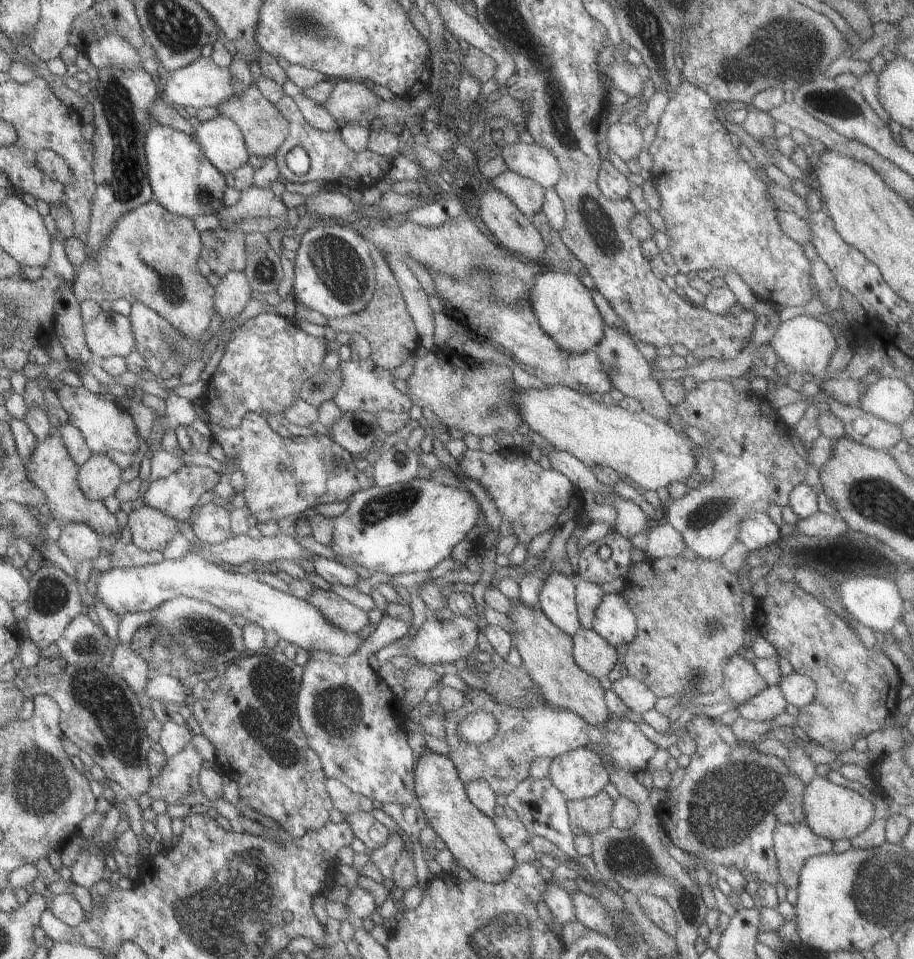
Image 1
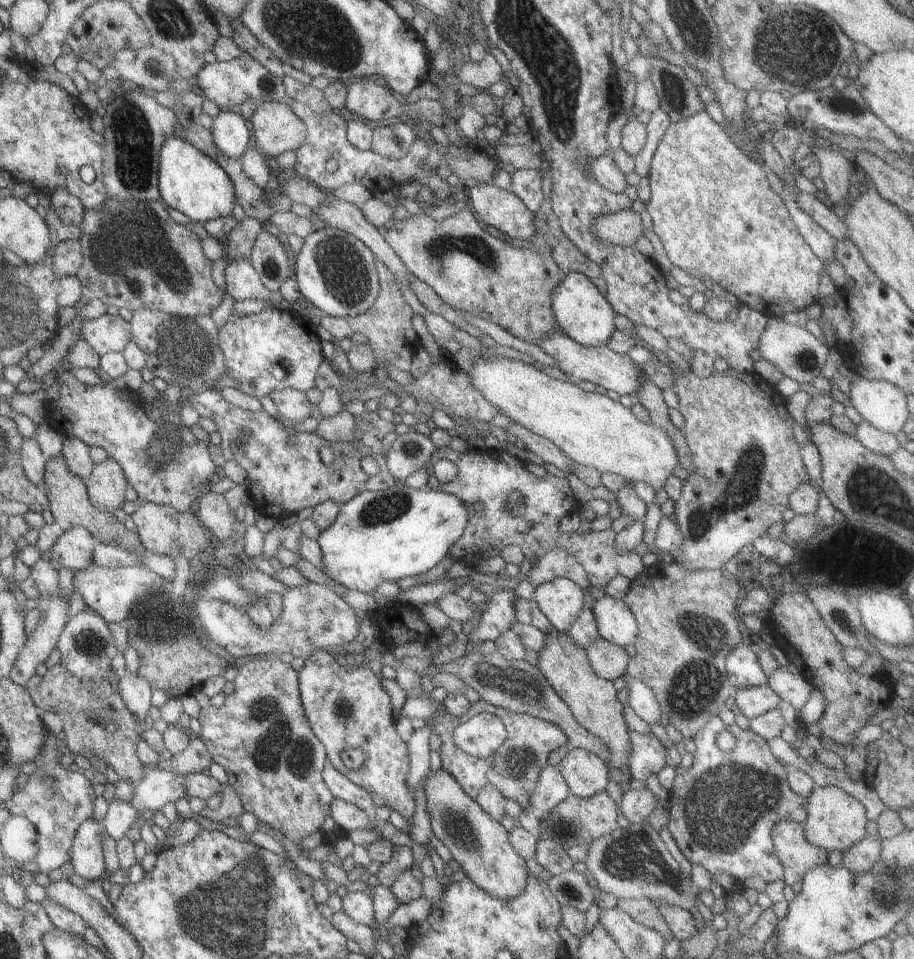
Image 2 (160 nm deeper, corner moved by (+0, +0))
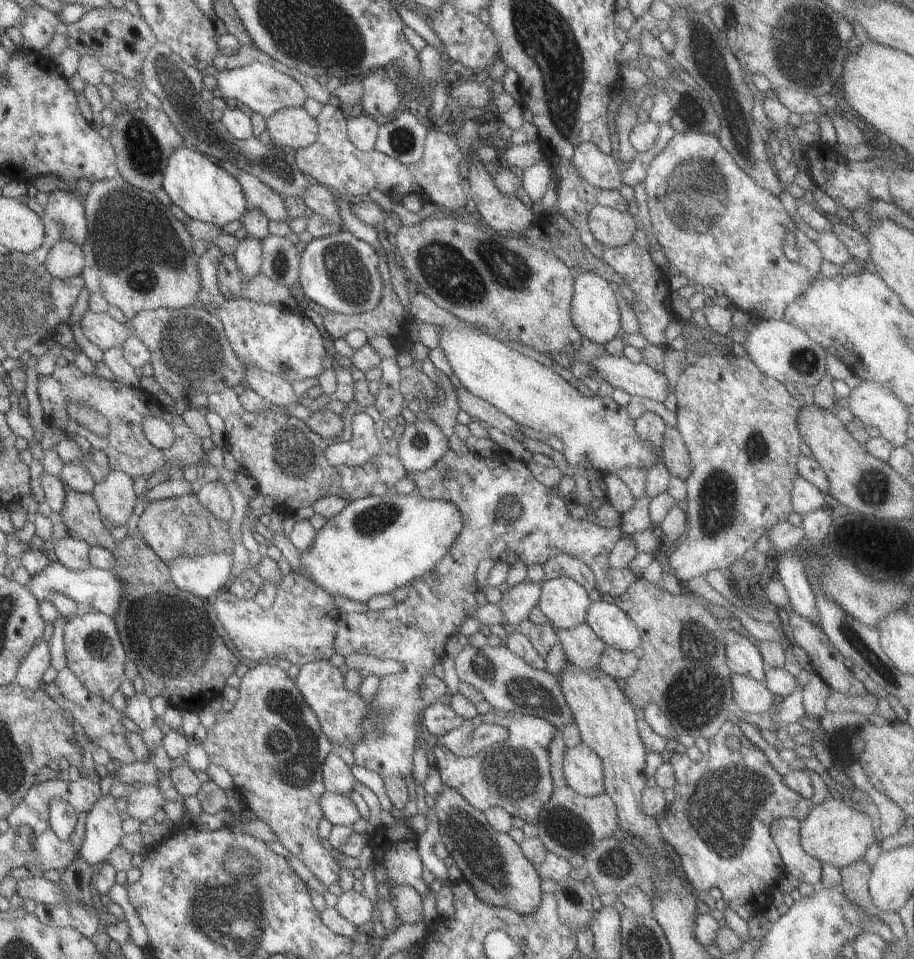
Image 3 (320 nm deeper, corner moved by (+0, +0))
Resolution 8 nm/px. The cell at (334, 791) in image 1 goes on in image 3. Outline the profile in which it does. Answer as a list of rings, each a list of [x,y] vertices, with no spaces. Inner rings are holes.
[[[332,750],[324,758],[320,768],[325,791],[348,795],[355,784],[350,768]]]

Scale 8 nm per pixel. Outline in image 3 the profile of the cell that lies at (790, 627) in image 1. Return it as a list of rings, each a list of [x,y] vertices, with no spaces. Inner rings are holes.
[[[788,610],[788,624],[792,637],[813,667],[813,671],[832,692],[839,692],[849,698],[857,698],[867,693],[863,682],[855,679],[850,670],[842,664],[842,656],[824,636],[819,626],[811,624],[807,618]]]

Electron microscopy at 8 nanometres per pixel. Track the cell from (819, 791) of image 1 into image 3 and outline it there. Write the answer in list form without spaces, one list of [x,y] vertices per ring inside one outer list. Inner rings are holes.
[[[832,796],[813,806],[800,824],[798,842],[803,852],[817,858],[821,863],[827,862],[839,869],[862,859],[865,850],[873,844],[873,837],[876,835],[872,831],[870,818],[865,813],[856,811]]]

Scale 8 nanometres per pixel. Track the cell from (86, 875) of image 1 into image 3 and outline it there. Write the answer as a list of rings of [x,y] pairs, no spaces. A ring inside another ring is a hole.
[[[110,795],[99,800],[87,811],[83,828],[83,840],[77,850],[77,858],[87,861],[93,867],[119,845],[122,818],[115,810],[114,798]]]

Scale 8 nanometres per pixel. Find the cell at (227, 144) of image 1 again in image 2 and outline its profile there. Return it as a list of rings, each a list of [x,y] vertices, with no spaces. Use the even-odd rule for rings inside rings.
[[[219,111],[209,128],[213,144],[225,156],[237,159],[251,146],[250,128],[241,116],[230,111]]]

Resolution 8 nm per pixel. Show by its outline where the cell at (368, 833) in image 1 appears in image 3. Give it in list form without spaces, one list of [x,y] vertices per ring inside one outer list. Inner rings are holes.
[[[324,790],[319,797],[318,805],[322,817],[332,825],[351,826],[360,817],[357,808],[348,795],[335,794]]]

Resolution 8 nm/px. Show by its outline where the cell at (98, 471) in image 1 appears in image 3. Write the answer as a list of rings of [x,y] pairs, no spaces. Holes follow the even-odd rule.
[[[107,470],[105,478],[94,482],[90,496],[96,504],[101,518],[110,526],[128,524],[134,508],[136,496],[132,488],[133,480],[122,471]]]

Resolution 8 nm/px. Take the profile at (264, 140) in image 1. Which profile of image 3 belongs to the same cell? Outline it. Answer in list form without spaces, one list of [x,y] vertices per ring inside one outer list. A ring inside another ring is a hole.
[[[301,107],[283,108],[263,120],[269,144],[299,151],[317,138],[315,120]]]

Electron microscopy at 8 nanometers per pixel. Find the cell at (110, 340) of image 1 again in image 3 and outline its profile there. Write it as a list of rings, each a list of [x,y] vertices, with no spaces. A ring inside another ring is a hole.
[[[87,310],[80,316],[78,325],[83,336],[102,351],[109,347],[119,347],[131,334],[123,323],[114,320],[107,312],[94,313]]]

